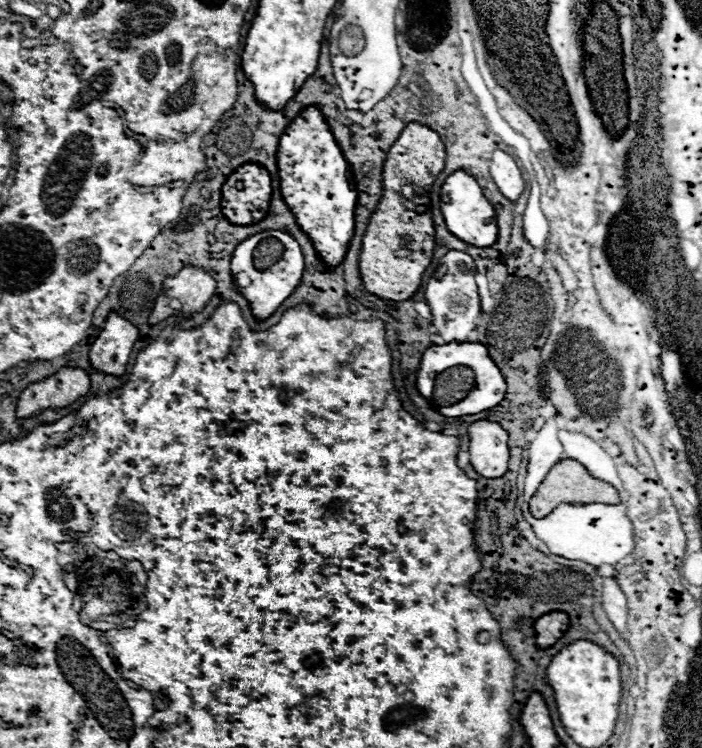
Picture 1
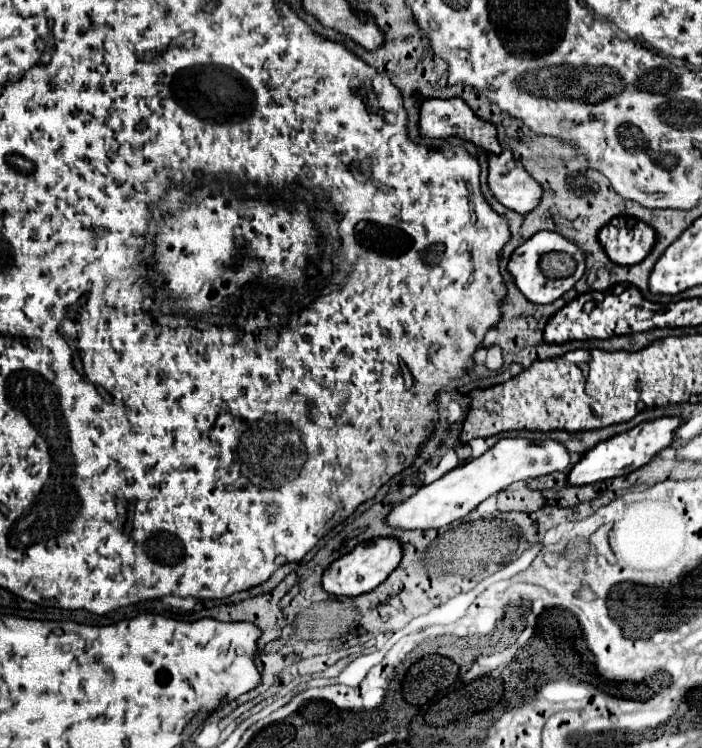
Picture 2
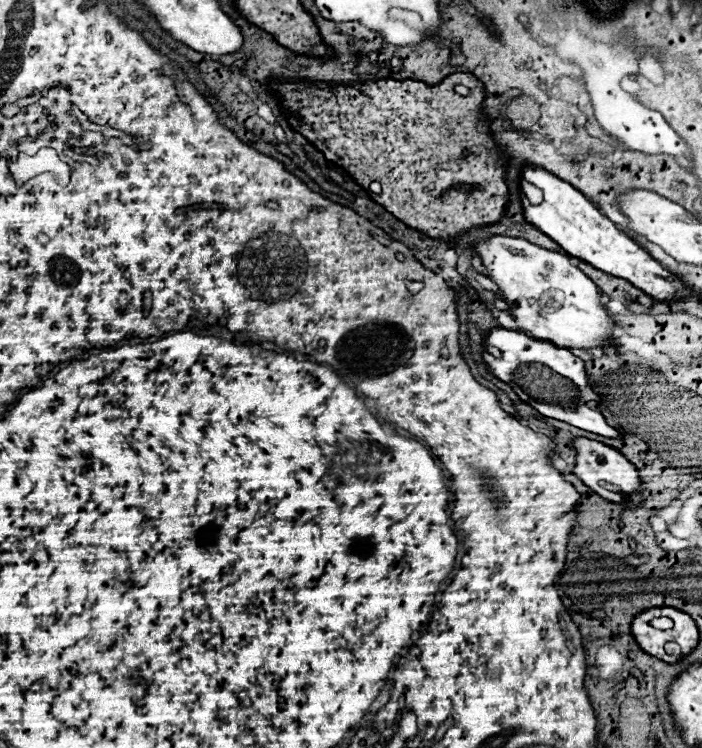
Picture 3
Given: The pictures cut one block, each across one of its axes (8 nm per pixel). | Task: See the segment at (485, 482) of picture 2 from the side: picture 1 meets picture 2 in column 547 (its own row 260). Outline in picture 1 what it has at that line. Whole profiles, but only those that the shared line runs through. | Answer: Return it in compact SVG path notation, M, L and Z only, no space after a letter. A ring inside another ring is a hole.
M450 250L442 260L442 264L448 266L448 274L440 280L430 278L428 286L424 290L424 298L432 308L432 324L436 326L436 332L446 340L446 342L466 342L468 334L476 328L476 320L482 312L480 308L480 294L476 286L476 264L474 258L466 252Z

